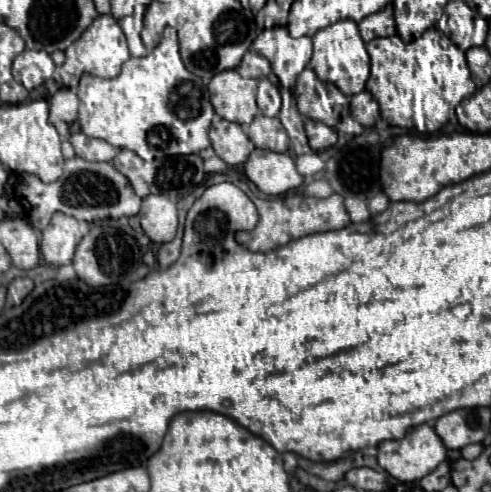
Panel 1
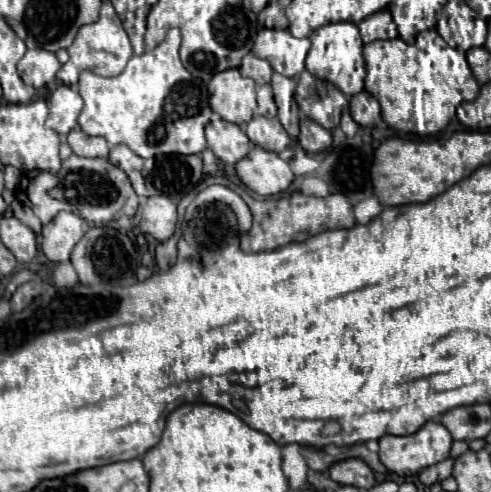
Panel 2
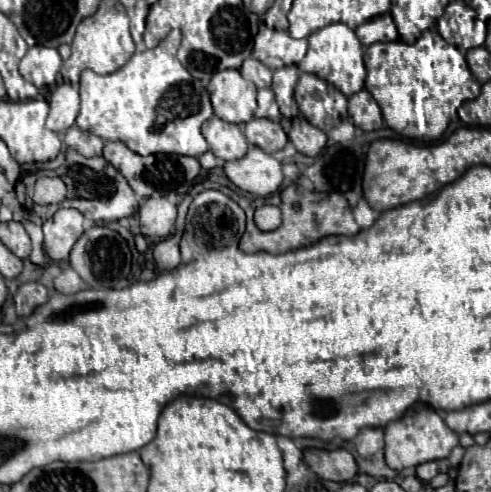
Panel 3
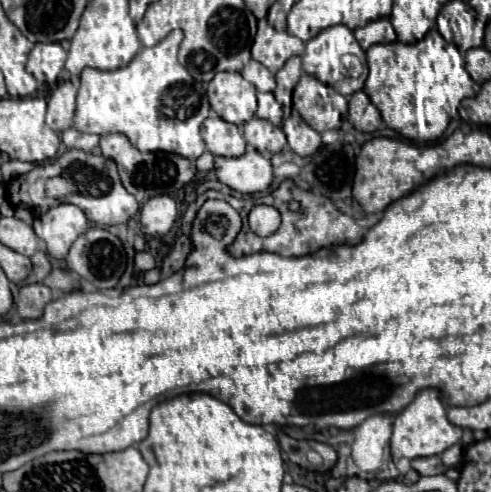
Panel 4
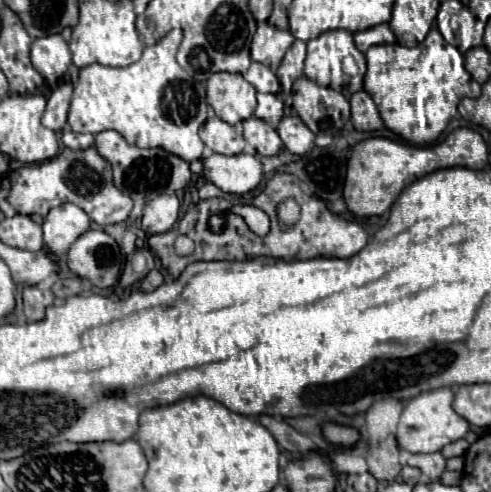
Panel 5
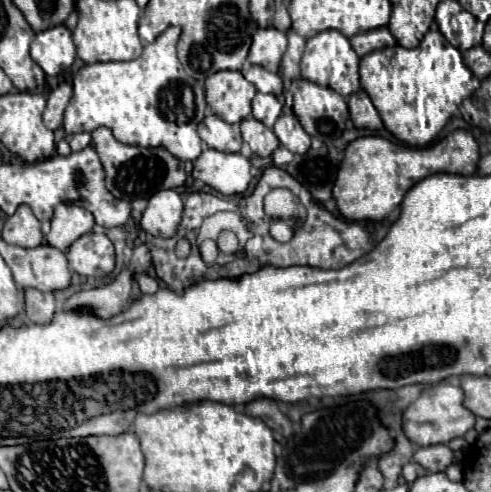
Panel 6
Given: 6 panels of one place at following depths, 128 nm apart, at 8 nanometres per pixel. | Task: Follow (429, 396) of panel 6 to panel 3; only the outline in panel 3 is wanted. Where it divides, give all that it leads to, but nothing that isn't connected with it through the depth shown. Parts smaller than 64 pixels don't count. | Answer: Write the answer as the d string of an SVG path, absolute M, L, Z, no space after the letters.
M416 402L400 420L390 422L384 428L384 432L386 432L386 446L384 446L386 464L394 470L402 470L406 466L418 466L430 460L448 458L452 448L458 444L458 434L444 424L444 420L438 416L434 408L422 402Z

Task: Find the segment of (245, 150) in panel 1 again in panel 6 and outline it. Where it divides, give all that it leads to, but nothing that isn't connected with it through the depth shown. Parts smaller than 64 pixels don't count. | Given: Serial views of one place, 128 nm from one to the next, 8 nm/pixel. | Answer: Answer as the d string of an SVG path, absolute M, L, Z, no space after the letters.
M210 114L198 124L198 136L214 150L238 152L242 146L242 136L238 124L228 124L222 118Z

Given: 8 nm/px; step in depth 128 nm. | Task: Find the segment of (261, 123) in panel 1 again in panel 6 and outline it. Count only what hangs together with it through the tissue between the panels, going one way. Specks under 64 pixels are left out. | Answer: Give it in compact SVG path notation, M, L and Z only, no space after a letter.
M248 116L240 122L240 128L242 128L242 138L244 142L248 142L248 146L252 148L254 154L258 156L270 156L278 146L278 138L276 134L272 132L272 128L260 124L260 120Z

